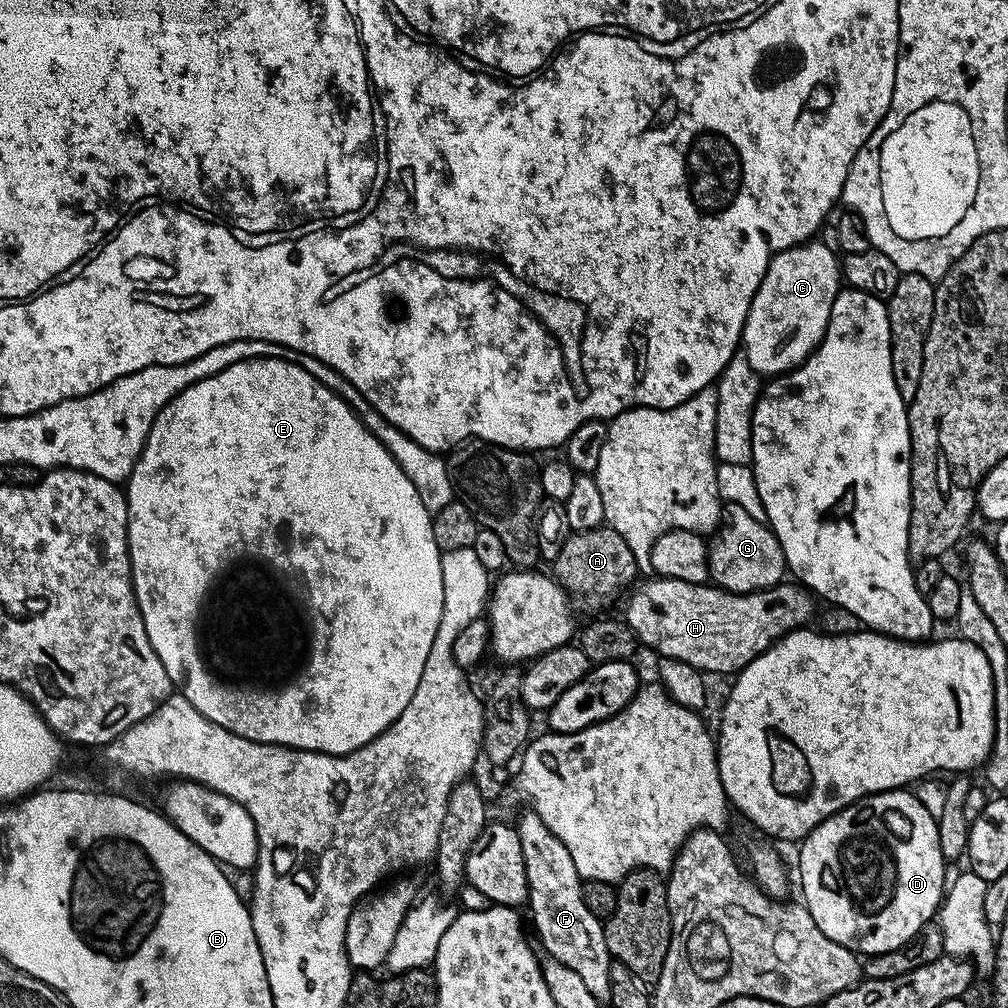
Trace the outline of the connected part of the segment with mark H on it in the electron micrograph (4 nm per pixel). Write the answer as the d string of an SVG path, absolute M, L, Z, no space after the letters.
M651 578L643 584L637 583L627 597L628 605L622 612L622 618L636 635L637 641L657 652L657 657L665 660L681 660L694 666L702 674L708 672L729 672L735 674L744 668L758 654L782 639L787 632L805 627L812 616L813 593L799 583L781 582L773 588L763 588L760 592L727 592L711 583L695 584L681 580Z

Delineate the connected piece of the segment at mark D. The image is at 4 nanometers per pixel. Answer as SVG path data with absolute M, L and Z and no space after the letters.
M911 791L875 792L872 796L864 796L862 799L854 801L850 806L838 810L830 818L826 818L821 824L814 826L812 833L804 837L799 848L800 892L804 895L802 897L804 907L808 909L810 918L814 918L814 922L818 922L818 930L822 930L822 934L826 934L826 938L846 946L852 952L870 957L877 956L878 953L886 950L894 950L905 944L910 937L917 936L921 928L937 915L945 895L943 870L946 861L942 854L942 846L938 846L936 818L930 815L929 811L922 806L922 802Z

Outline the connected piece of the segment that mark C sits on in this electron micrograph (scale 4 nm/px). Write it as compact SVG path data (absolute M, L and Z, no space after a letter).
M813 238L807 244L799 244L775 253L754 294L744 323L742 351L750 366L755 372L760 373L761 377L782 376L785 372L797 368L820 345L820 339L823 338L826 326L830 322L830 310L834 306L834 298L842 290L842 264L831 247L828 249L818 241L819 239Z

